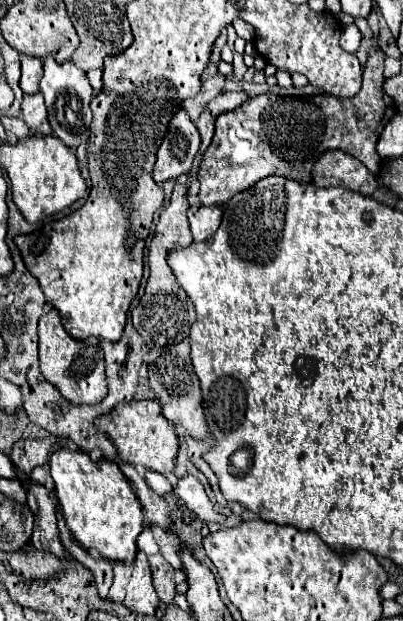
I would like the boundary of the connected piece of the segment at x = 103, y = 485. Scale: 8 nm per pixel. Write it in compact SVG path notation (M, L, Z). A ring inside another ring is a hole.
M59 449L49 457L55 493L67 523L67 529L85 549L97 551L109 561L131 563L137 555L137 537L143 531L143 509L129 481L109 459L93 461L83 451Z

